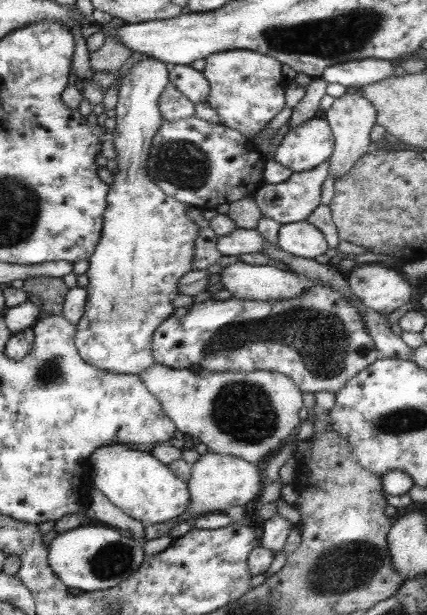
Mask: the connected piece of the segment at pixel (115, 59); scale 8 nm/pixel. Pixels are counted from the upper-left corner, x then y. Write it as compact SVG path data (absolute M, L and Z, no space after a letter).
M112 17L105 25L101 25L103 34L105 34L104 43L101 48L91 52L88 56L88 63L92 71L117 73L117 70L123 66L125 60L133 54L131 50L119 44L118 40L110 36L110 30L121 26L123 23L125 23L123 20Z

